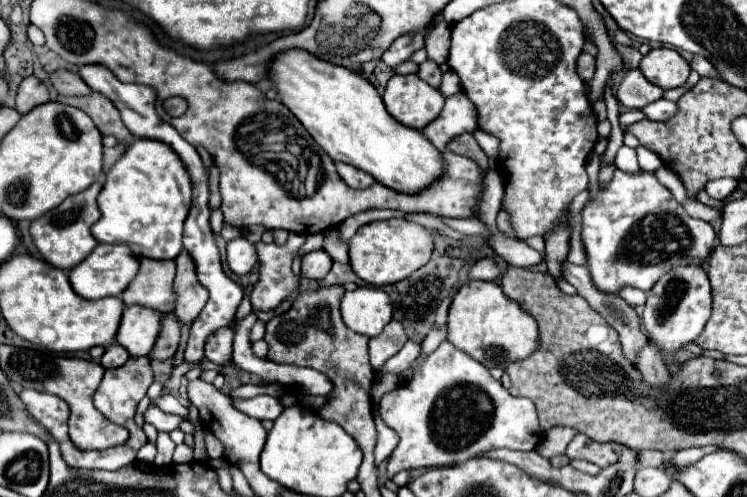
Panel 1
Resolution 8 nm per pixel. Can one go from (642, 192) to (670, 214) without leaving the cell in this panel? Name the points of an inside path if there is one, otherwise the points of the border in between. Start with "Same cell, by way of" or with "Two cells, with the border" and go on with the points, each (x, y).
Same cell, by way of (656, 208)

